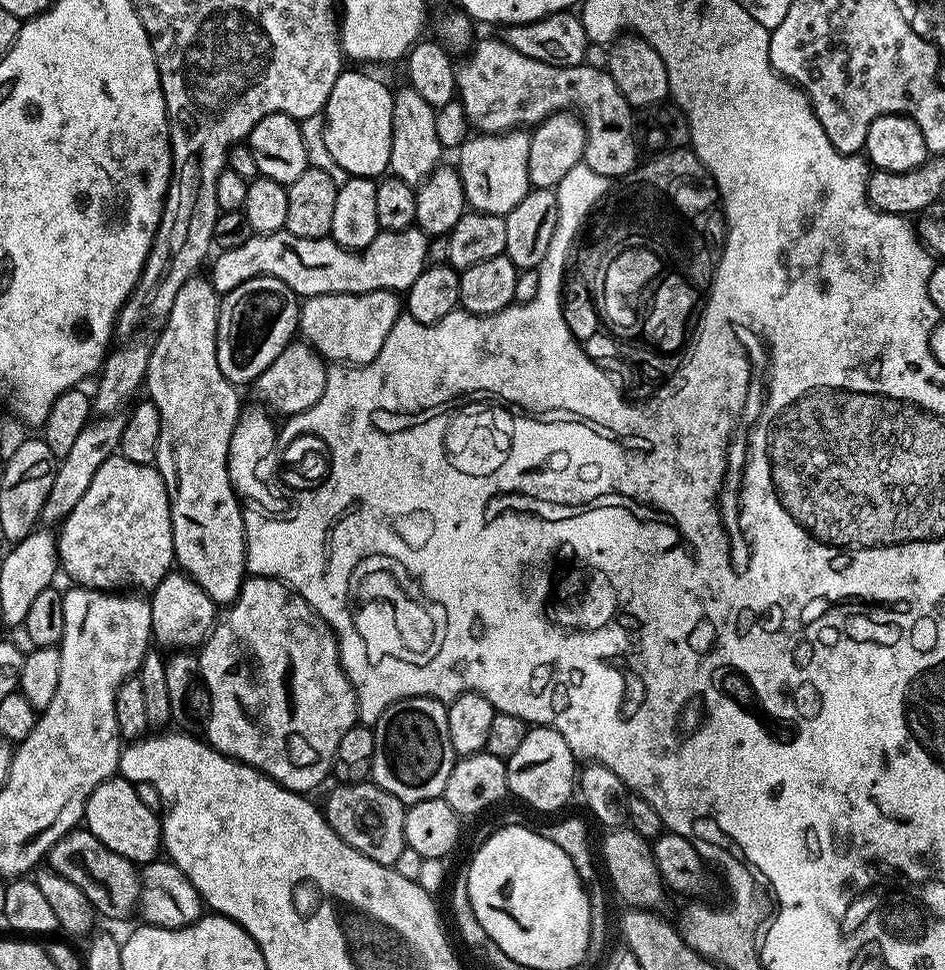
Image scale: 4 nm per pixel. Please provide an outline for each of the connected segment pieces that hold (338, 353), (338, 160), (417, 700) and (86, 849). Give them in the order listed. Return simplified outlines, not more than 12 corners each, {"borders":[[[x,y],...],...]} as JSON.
{"borders":[[[395,292],[309,296],[299,335],[325,361],[374,362]],[[341,71],[324,104],[339,171],[388,172],[393,89]],[[394,702],[372,728],[371,783],[439,800],[458,759],[448,704]],[[87,830],[49,850],[49,869],[74,882],[101,917],[140,903],[141,869]]]}

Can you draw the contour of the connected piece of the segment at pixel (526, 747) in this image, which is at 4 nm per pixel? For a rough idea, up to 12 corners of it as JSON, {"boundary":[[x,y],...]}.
{"boundary":[[529,727],[508,757],[508,790],[556,812],[578,784],[558,730]]}

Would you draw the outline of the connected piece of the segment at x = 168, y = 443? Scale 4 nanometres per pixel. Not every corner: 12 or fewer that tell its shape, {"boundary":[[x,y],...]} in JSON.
{"boundary":[[222,296],[174,297],[150,354],[176,564],[217,606],[246,579]]}

